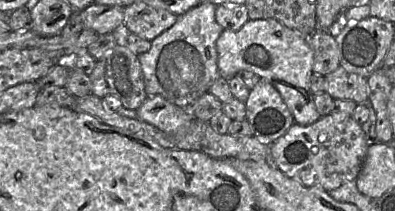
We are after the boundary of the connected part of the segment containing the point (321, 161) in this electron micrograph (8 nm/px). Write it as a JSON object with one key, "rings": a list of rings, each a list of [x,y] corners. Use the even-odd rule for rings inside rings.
{"rings":[[[332,112],[326,116],[321,116],[320,119],[310,125],[294,123],[282,137],[271,144],[270,156],[276,168],[302,185],[331,190],[345,182],[356,180],[361,171],[368,147],[363,128],[352,115]]]}

